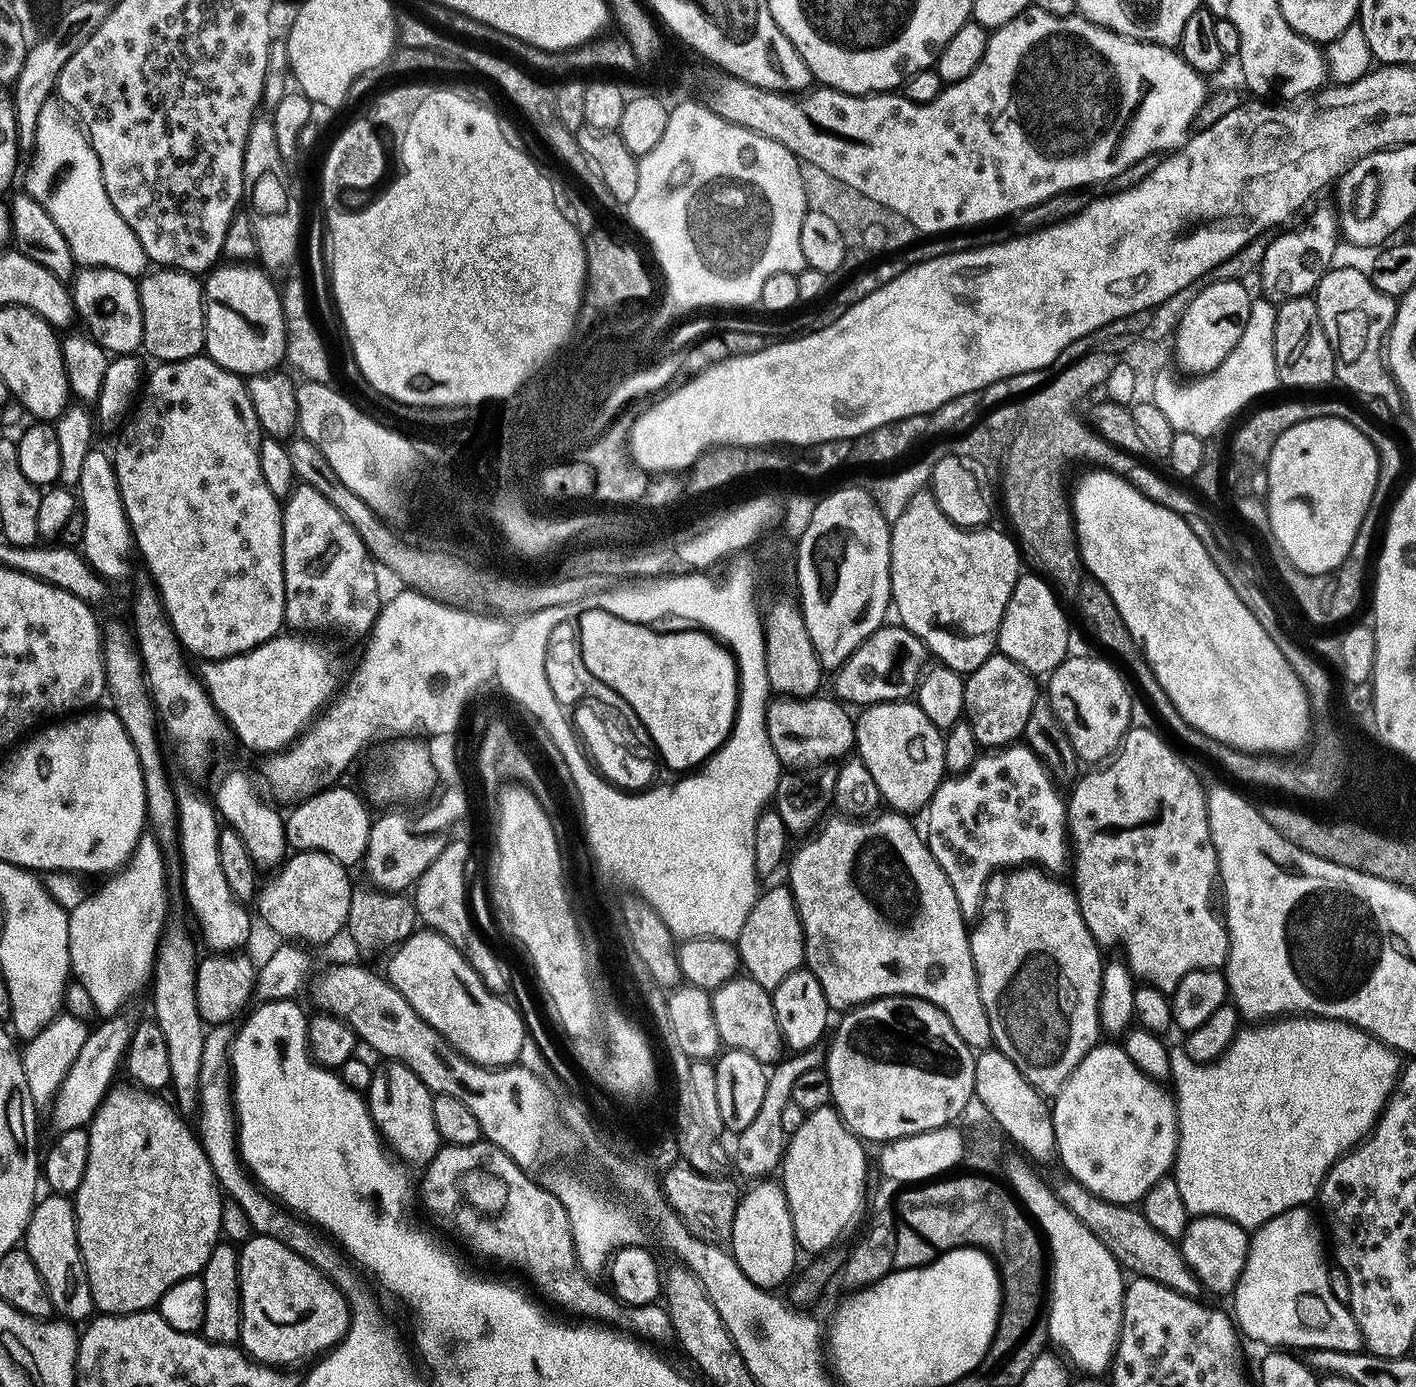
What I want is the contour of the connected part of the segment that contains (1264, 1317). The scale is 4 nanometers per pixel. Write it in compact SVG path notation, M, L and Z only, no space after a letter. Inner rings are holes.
M1304 1206L1291 1208L1282 1214L1278 1214L1274 1218L1270 1218L1261 1228L1255 1229L1255 1231L1251 1233L1250 1243L1248 1245L1248 1257L1244 1263L1240 1281L1236 1283L1234 1289L1234 1297L1236 1296L1236 1312L1234 1311L1235 1323L1238 1325L1239 1331L1243 1333L1243 1335L1245 1332L1250 1339L1257 1340L1260 1344L1268 1344L1264 1346L1275 1346L1280 1350L1300 1350L1296 1348L1315 1350L1318 1348L1325 1348L1326 1350L1334 1350L1335 1352L1359 1352L1362 1348L1360 1327L1356 1325L1356 1319L1353 1318L1352 1310L1348 1307L1347 1303L1338 1298L1334 1298L1334 1294L1330 1291L1330 1278L1328 1277L1330 1260L1328 1261L1327 1258L1324 1257L1324 1240L1326 1244L1326 1236L1322 1231L1321 1221L1319 1224L1308 1211L1309 1209Z

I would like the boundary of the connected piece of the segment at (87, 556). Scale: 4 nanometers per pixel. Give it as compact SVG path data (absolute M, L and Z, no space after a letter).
M91 447L82 462L81 477L76 485L76 493L80 513L84 518L84 536L80 552L89 565L105 581L129 583L135 575L136 564L128 560L133 555L135 540L128 516L125 514L124 503L121 500L120 487L117 484L117 474L111 455Z

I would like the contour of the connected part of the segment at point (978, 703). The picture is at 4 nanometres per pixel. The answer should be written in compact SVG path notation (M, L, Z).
M999 654L986 658L986 662L982 662L982 666L978 666L972 672L967 673L964 681L966 723L974 730L974 738L981 749L995 750L1003 748L1017 743L1023 737L1026 722L1030 722L1030 714L1038 702L1036 680L1037 677L1022 666L1018 666L1018 662Z

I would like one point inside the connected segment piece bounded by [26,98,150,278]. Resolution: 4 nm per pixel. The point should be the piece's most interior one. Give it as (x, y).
(66, 178)

